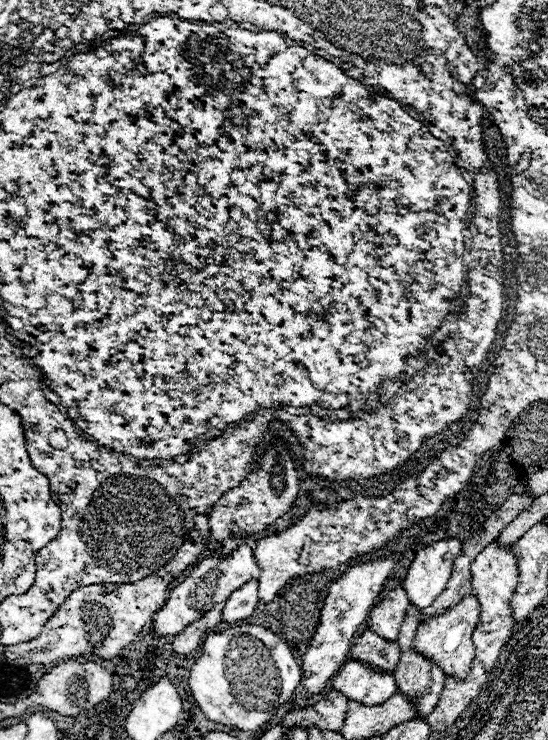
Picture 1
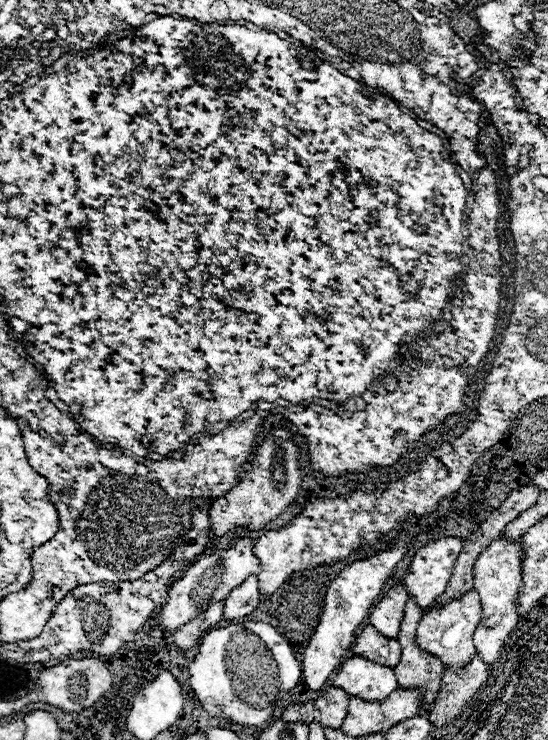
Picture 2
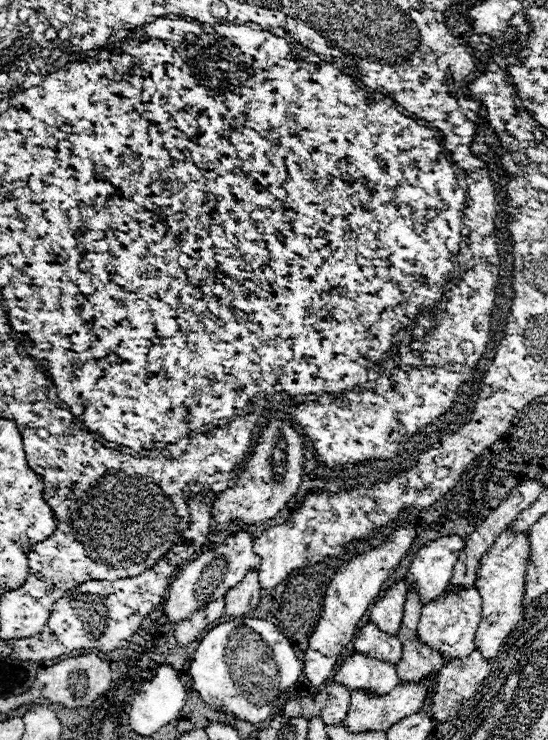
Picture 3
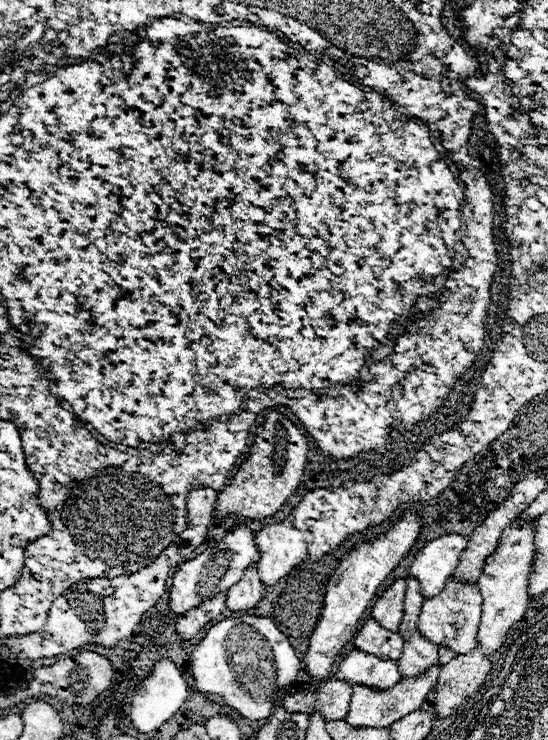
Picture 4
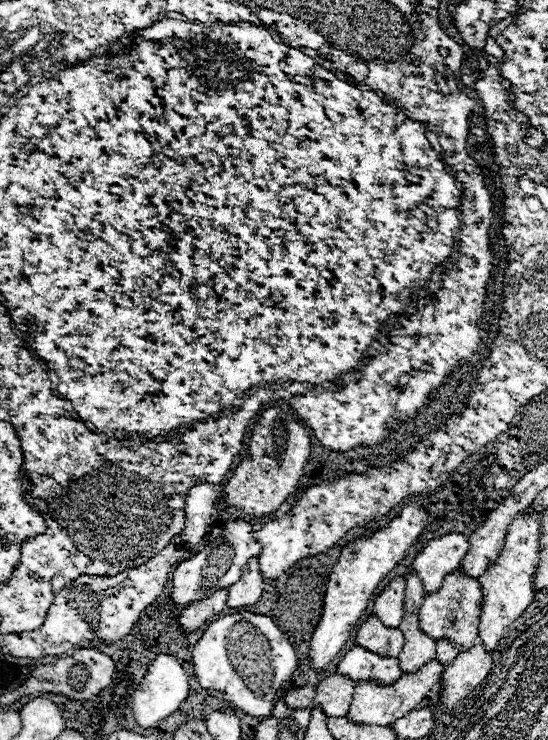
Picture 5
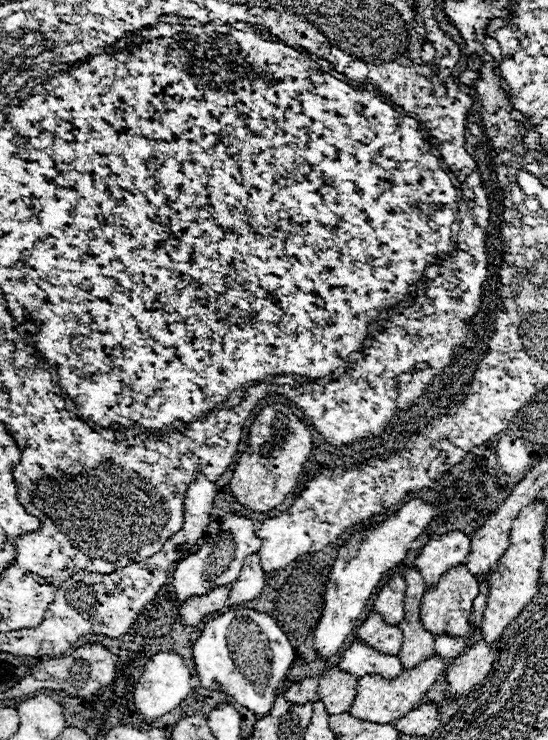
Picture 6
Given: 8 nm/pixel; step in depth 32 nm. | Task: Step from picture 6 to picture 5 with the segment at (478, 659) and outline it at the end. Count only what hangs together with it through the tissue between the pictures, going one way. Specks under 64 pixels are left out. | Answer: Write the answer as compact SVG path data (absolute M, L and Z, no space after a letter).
M476 644L474 648L460 652L442 672L444 680L444 712L454 708L472 688L476 688L476 682L486 680L490 668L492 668L492 656L494 652L486 652L484 644Z

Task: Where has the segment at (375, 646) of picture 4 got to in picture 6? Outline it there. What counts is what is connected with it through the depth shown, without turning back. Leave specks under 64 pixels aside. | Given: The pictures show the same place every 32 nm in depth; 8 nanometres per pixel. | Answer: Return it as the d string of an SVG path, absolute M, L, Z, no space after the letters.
M370 610L366 620L360 624L358 638L386 654L398 654L402 648L402 630L398 626L386 624L374 610Z

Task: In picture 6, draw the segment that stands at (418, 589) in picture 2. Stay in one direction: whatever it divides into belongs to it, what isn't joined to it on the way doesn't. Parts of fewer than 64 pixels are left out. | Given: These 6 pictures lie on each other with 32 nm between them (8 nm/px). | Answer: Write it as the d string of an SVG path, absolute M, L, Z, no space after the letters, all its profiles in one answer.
M454 530L442 534L436 540L430 540L416 556L414 566L420 570L424 582L428 586L434 586L444 572L464 562L468 554L470 554L470 536L466 536L460 530Z

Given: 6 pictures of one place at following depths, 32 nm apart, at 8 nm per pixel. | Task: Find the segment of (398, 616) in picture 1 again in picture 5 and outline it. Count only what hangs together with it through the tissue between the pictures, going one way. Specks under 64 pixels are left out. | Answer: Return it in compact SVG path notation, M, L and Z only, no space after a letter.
M396 576L376 596L374 614L378 614L380 620L386 626L390 626L390 628L398 628L398 624L402 622L402 616L404 616L404 590L406 590L404 578L402 576Z

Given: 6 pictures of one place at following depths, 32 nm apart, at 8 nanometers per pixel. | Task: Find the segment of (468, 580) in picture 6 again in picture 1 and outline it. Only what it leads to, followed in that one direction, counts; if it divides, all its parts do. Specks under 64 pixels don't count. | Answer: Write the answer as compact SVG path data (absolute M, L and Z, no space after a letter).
M474 594L464 596L456 606L450 606L444 614L432 616L430 620L422 622L418 626L414 648L422 652L424 656L438 662L444 670L444 674L452 674L456 678L464 678L468 674L468 668L474 660L474 644L472 644L472 632L480 620L480 604Z

